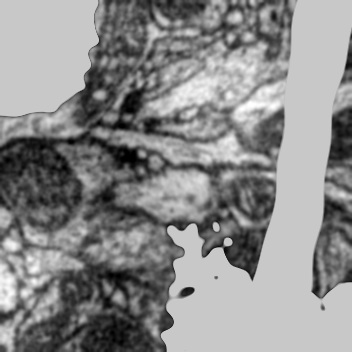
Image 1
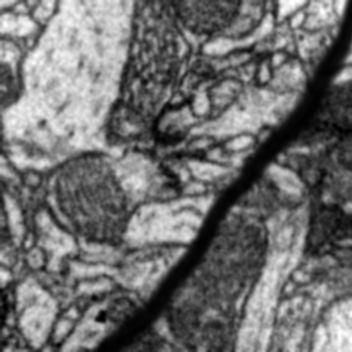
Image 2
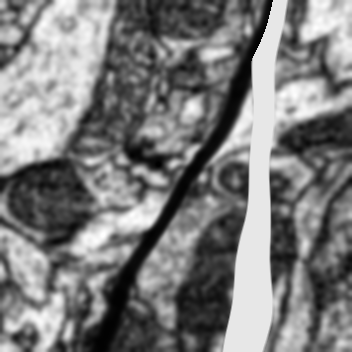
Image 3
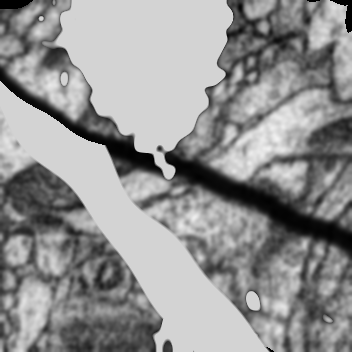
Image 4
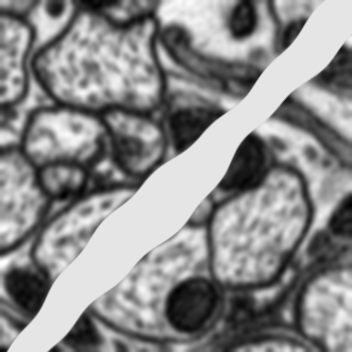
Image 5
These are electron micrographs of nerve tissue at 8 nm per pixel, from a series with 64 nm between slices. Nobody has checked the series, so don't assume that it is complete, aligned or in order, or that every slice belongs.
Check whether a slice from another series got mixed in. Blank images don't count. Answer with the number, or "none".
5

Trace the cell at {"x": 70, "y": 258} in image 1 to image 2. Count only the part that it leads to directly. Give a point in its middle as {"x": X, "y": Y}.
{"x": 94, "y": 288}

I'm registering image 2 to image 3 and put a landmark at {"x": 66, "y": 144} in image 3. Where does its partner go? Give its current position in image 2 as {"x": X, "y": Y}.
{"x": 94, "y": 138}

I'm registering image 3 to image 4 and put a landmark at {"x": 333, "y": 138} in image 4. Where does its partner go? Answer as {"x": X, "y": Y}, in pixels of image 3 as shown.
{"x": 316, "y": 140}

